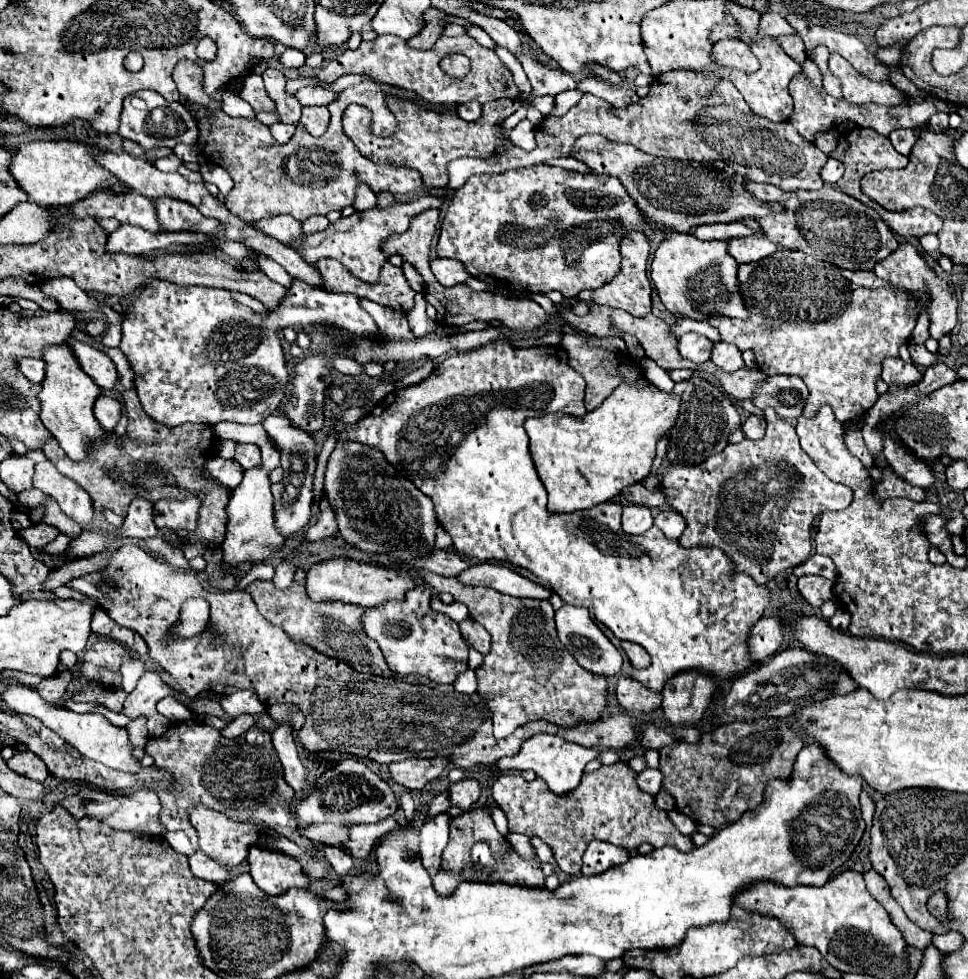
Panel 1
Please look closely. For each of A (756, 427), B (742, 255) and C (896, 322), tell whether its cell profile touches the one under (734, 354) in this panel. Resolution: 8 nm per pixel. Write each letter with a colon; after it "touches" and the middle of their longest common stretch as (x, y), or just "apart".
A: apart
B: apart
C: touches (732, 344)

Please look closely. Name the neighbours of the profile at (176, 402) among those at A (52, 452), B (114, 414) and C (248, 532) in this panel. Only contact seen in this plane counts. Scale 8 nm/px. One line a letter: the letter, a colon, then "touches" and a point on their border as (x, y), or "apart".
A: touches (163, 422)
B: apart
C: touches (236, 422)

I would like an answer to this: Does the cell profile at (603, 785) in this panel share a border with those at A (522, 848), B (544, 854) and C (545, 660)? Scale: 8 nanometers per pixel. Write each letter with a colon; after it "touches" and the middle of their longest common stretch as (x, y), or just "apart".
A: touches (520, 833)
B: touches (550, 849)
C: apart

